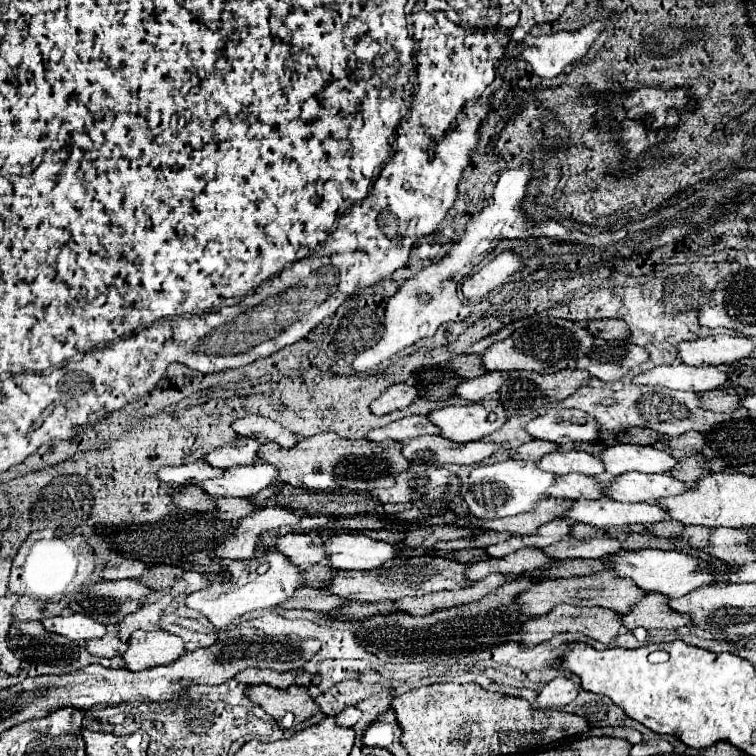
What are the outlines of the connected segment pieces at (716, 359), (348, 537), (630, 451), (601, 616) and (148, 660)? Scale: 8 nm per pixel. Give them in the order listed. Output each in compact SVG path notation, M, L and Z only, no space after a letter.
M716 335L698 341L680 343L680 359L686 365L732 365L740 359L750 357L754 343L748 337L740 335Z
M340 533L326 541L334 569L374 569L382 563L398 557L402 549L398 545L376 541L364 533Z
M612 445L602 453L606 473L622 475L628 471L640 473L672 473L680 463L674 455L652 445Z
M558 605L556 609L552 609L548 615L542 615L542 617L534 617L534 619L528 619L522 627L522 637L520 641L528 647L534 647L538 643L544 643L548 639L552 639L556 633L562 633L562 631L582 631L584 635L596 639L596 641L602 641L602 643L614 643L616 637L620 635L620 629L622 629L622 615L616 613L616 611L610 611L610 609L604 609L604 607L574 607L574 605Z
M164 629L134 631L128 643L128 651L122 655L124 667L130 671L142 671L156 665L174 663L184 655L184 641Z

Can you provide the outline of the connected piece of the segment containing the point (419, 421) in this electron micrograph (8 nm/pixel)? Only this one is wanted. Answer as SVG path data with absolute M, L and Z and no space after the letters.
M412 415L412 417L404 417L400 421L394 421L386 427L374 429L366 435L366 439L370 441L386 441L386 439L394 439L400 443L408 443L410 439L422 437L422 435L438 435L438 429L434 425L430 425L430 419L426 419L426 415Z

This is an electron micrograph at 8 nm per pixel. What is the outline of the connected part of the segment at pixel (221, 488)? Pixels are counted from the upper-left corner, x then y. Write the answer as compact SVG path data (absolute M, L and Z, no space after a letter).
M254 463L230 467L218 479L208 479L200 483L204 491L214 497L252 497L258 491L270 487L278 481L278 469L270 467L270 463Z

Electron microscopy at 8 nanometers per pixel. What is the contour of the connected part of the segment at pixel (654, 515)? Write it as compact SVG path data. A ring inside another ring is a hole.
M606 497L598 501L578 499L566 517L602 529L630 523L652 525L670 519L670 515L666 515L666 511L656 503L620 503Z

